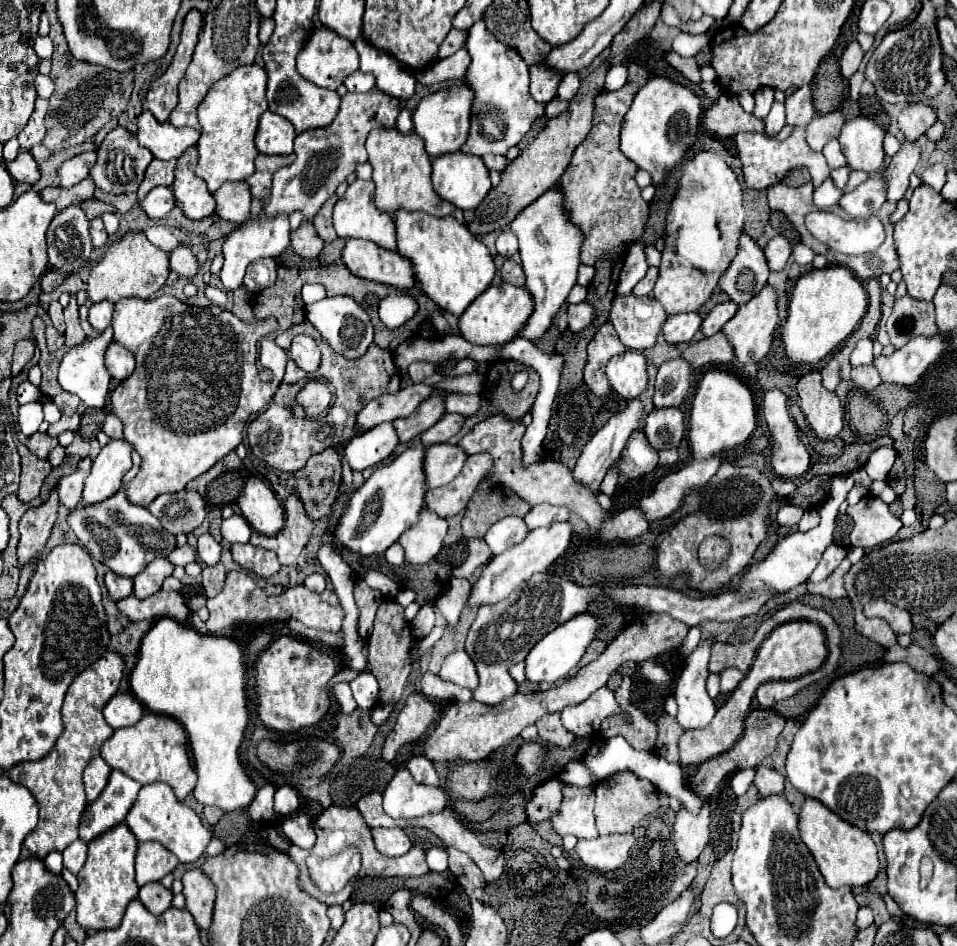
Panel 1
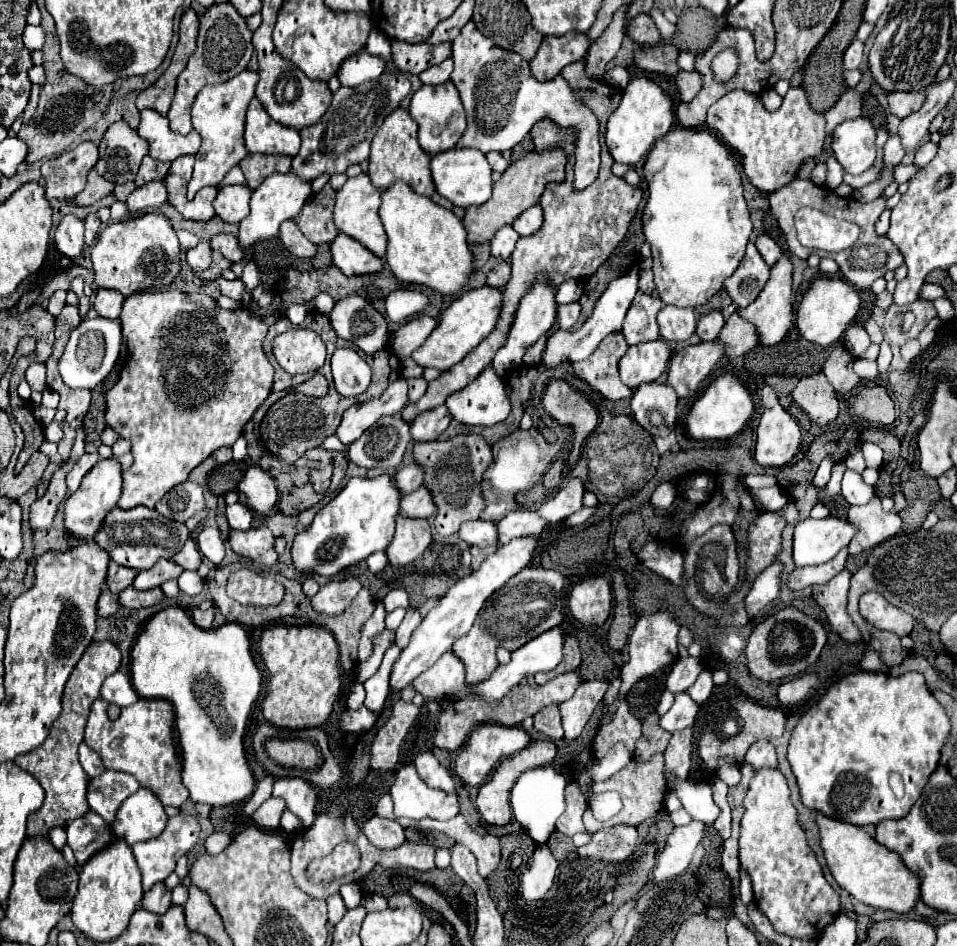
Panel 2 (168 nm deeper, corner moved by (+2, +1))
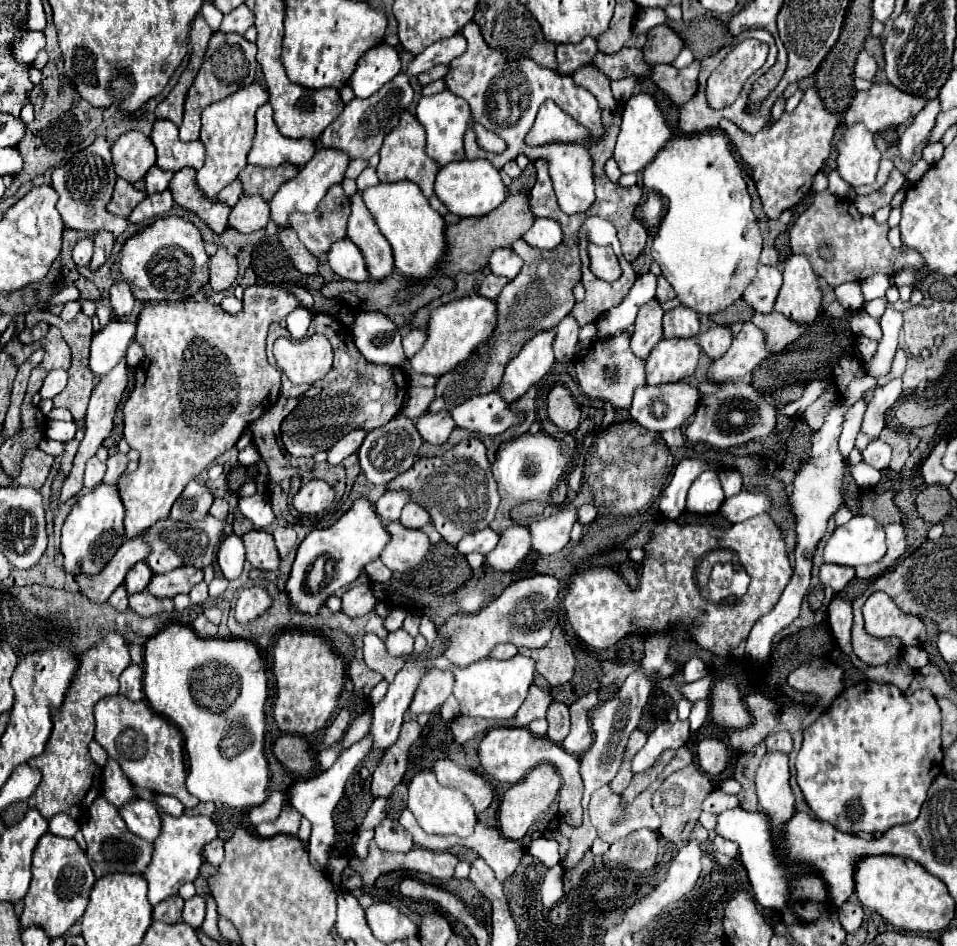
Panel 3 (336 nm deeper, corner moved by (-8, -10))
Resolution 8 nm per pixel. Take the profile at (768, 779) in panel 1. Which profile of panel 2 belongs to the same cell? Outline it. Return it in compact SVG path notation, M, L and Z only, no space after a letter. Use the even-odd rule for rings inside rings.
M758 740L750 746L746 752L746 762L752 764L752 768L762 768L762 766L778 766L776 762L776 752L774 746L768 740Z

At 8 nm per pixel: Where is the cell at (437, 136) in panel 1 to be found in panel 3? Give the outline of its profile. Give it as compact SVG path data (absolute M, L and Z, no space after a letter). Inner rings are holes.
M444 89L438 95L432 97L422 97L418 101L416 107L416 117L422 123L424 131L426 131L426 153L428 157L432 157L440 167L452 161L462 161L464 159L464 133L468 131L468 127L476 129L476 123L472 121L470 115L470 107L468 103L464 103L462 97L452 95L452 91Z

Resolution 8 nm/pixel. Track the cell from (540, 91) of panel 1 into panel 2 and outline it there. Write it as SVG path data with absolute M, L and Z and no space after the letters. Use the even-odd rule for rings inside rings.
M570 30L564 36L546 36L538 54L530 60L532 74L544 82L560 74L560 70L572 62L578 62L590 48L586 34Z

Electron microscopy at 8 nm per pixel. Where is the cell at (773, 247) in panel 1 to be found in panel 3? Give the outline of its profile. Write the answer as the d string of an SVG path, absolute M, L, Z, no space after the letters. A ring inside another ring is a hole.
M764 247L760 253L760 263L762 265L772 265L772 267L780 267L780 259L778 259L778 251L774 247Z

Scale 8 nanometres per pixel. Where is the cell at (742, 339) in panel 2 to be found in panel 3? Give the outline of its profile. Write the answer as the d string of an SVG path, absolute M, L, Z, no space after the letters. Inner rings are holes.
M772 311L768 315L762 313L754 313L752 323L756 323L756 327L760 327L760 331L764 331L764 339L768 339L768 351L770 353L778 353L784 347L788 347L792 341L796 341L806 329L792 323L790 319L786 319L784 315Z

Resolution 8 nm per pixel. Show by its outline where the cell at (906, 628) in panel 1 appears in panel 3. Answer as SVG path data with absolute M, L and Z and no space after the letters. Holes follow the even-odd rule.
M872 593L862 613L866 631L874 637L898 637L904 645L922 645L926 641L922 619L902 613L886 593Z

